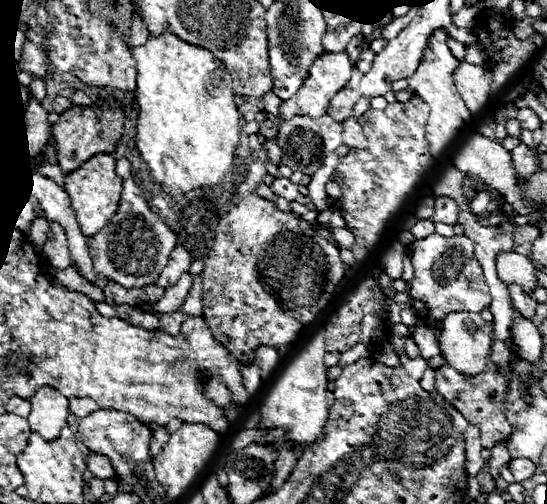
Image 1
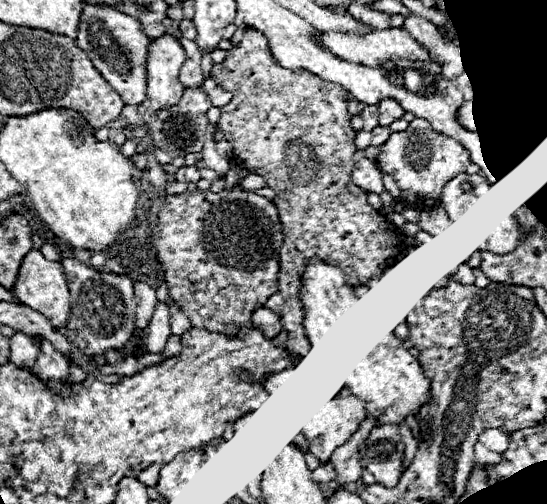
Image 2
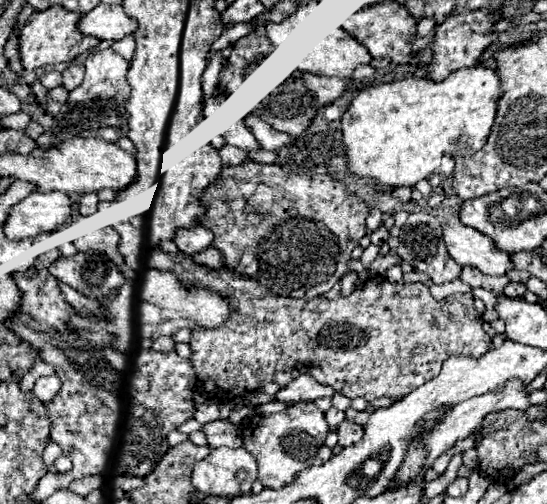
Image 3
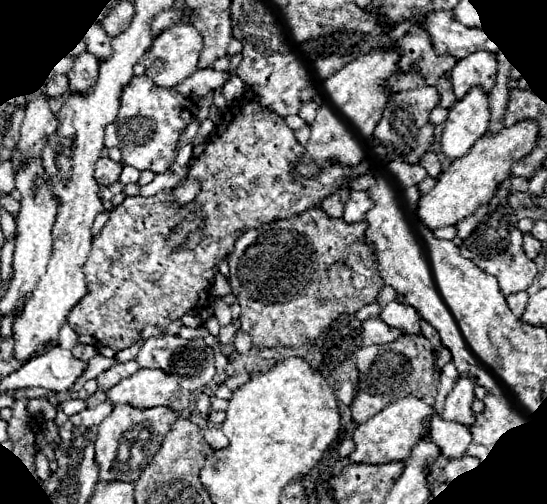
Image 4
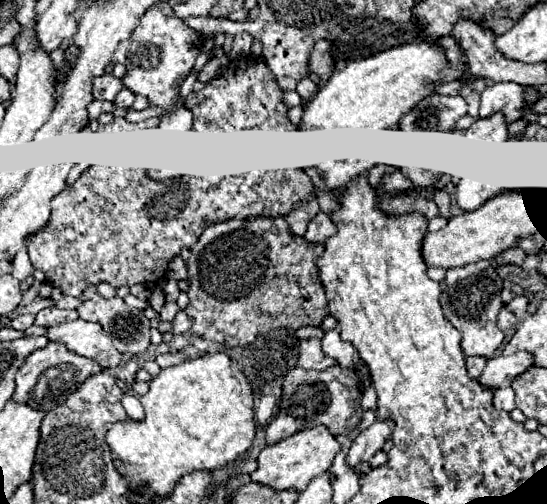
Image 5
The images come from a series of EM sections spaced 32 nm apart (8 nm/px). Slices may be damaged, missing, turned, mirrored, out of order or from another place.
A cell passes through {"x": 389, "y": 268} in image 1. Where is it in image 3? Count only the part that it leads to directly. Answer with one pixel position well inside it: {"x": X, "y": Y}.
{"x": 303, "y": 389}

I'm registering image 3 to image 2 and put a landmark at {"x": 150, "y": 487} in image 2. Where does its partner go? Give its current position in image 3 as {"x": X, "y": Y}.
{"x": 115, "y": 45}

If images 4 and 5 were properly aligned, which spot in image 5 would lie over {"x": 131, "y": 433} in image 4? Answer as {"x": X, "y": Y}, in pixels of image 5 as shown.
{"x": 53, "y": 371}

